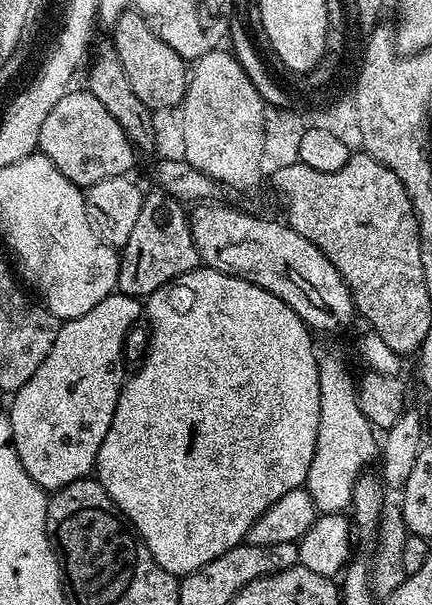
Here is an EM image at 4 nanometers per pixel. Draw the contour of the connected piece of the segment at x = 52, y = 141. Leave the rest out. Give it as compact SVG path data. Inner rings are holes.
M70 89L63 97L59 97L59 102L51 113L47 113L47 121L43 121L43 129L39 129L39 141L37 142L40 154L45 155L71 181L79 188L95 185L95 181L103 181L107 177L119 177L129 175L133 167L133 153L135 146L129 139L127 133L119 125L115 117L103 106L97 97L93 96L88 89Z

